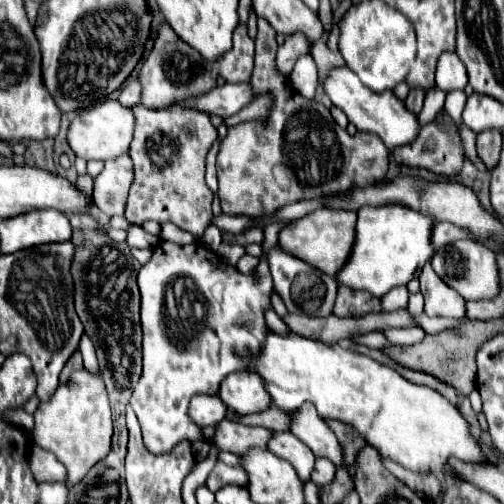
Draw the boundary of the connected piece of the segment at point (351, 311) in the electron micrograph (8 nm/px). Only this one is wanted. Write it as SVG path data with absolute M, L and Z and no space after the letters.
M339 289L333 313L339 317L351 317L351 315L357 317L357 315L365 315L379 309L381 309L381 297L365 295L365 291Z

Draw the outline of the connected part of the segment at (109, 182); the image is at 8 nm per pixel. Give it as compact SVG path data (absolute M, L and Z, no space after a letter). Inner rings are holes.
M127 153L117 159L105 161L105 169L95 177L93 187L95 205L109 217L123 215L131 181L133 181L133 161Z

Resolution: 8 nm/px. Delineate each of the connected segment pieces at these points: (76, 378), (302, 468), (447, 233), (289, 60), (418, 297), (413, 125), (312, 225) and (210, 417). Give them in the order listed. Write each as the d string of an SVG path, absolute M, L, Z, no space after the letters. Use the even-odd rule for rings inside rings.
M73 371L71 379L65 384L60 384L57 393L53 393L53 401L41 403L35 411L33 439L41 449L51 451L67 467L69 485L81 481L85 473L109 453L111 435L111 409L101 371Z
M289 431L275 433L273 439L269 441L269 451L275 453L277 457L289 461L297 469L299 477L305 477L305 481L309 481L309 475L315 465L315 455L303 441L299 441Z
M435 223L433 225L431 245L435 251L439 251L441 247L445 247L447 243L453 243L457 239L473 239L473 235L469 235L461 227L455 227L453 223Z
M299 33L289 35L289 37L285 39L285 43L283 43L283 45L279 47L279 51L277 51L277 71L287 77L287 75L291 73L297 57L299 57L301 53L309 53L309 43L307 43L307 39L305 39L303 35L299 35Z
M421 292L410 294L408 301L408 310L413 315L413 317L415 317L415 320L419 323L419 325L421 325L421 327L425 331L425 327L423 327L421 319L423 319L423 317L427 317L427 315L423 313L424 298Z
M347 67L329 71L323 87L325 87L325 93L329 95L329 99L333 101L333 105L337 105L339 109L345 111L345 115L349 117L349 123L353 123L359 131L375 133L377 137L381 137L381 141L385 143L385 147L389 151L399 147L399 145L407 145L407 143L417 139L417 135L421 131L419 117L417 117L417 113L411 113L405 107L405 101L401 101L393 91L383 91L383 93L371 91Z
M317 209L301 219L289 221L279 231L279 247L285 253L295 255L301 261L307 261L311 267L333 275L349 257L349 245L353 243L353 225L357 221L355 211L333 211L333 209Z
M195 395L189 405L189 413L197 425L217 425L227 415L227 405L219 395Z

